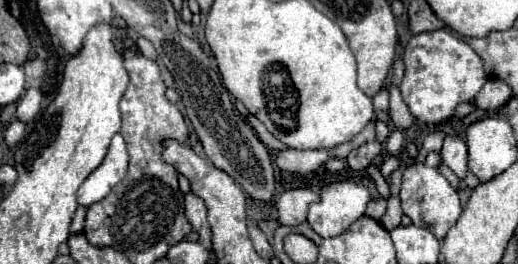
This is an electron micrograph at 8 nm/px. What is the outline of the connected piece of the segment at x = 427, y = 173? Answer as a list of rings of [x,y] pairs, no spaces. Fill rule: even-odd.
[[[409,165],[403,173],[403,185],[401,185],[401,207],[403,213],[411,219],[413,225],[429,227],[431,233],[441,241],[445,239],[447,231],[457,223],[461,215],[461,201],[457,191],[451,187],[451,183],[431,167],[421,165]]]

